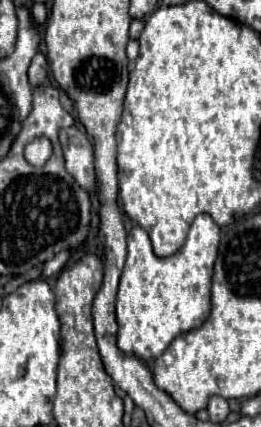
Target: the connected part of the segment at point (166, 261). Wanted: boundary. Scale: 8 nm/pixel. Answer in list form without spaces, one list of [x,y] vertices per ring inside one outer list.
[[[206,213],[194,219],[194,223],[190,225],[186,243],[170,257],[154,255],[150,237],[142,227],[134,227],[128,233],[128,257],[126,257],[122,277],[120,277],[120,289],[118,289],[118,299],[116,299],[116,319],[120,325],[118,347],[126,355],[136,355],[144,361],[156,359],[166,351],[166,347],[172,343],[174,337],[200,327],[208,319],[210,315],[210,279],[212,279],[212,267],[214,267],[216,253],[218,253],[218,243],[220,243],[220,227]]]

